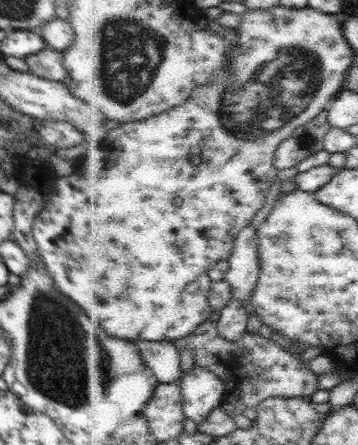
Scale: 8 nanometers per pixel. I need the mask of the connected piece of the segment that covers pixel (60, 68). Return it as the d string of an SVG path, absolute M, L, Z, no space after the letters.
M51 46L28 55L24 61L30 69L29 73L37 77L58 82L69 77L67 68L63 66L63 51L55 50Z

